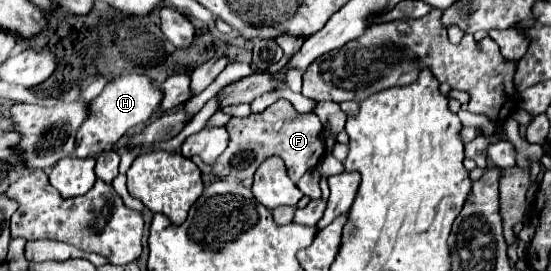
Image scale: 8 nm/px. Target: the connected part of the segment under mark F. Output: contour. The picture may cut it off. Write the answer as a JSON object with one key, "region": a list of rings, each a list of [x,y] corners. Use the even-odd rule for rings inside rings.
{"region":[[[278,99],[274,105],[266,107],[262,113],[252,113],[244,119],[232,117],[226,129],[230,133],[230,143],[226,151],[220,155],[220,159],[210,167],[210,171],[216,175],[232,175],[240,181],[250,179],[256,167],[264,159],[276,155],[286,163],[288,177],[294,183],[298,183],[298,179],[306,171],[316,169],[316,165],[326,153],[324,141],[322,141],[322,125],[316,113],[298,113],[288,99]]]}

